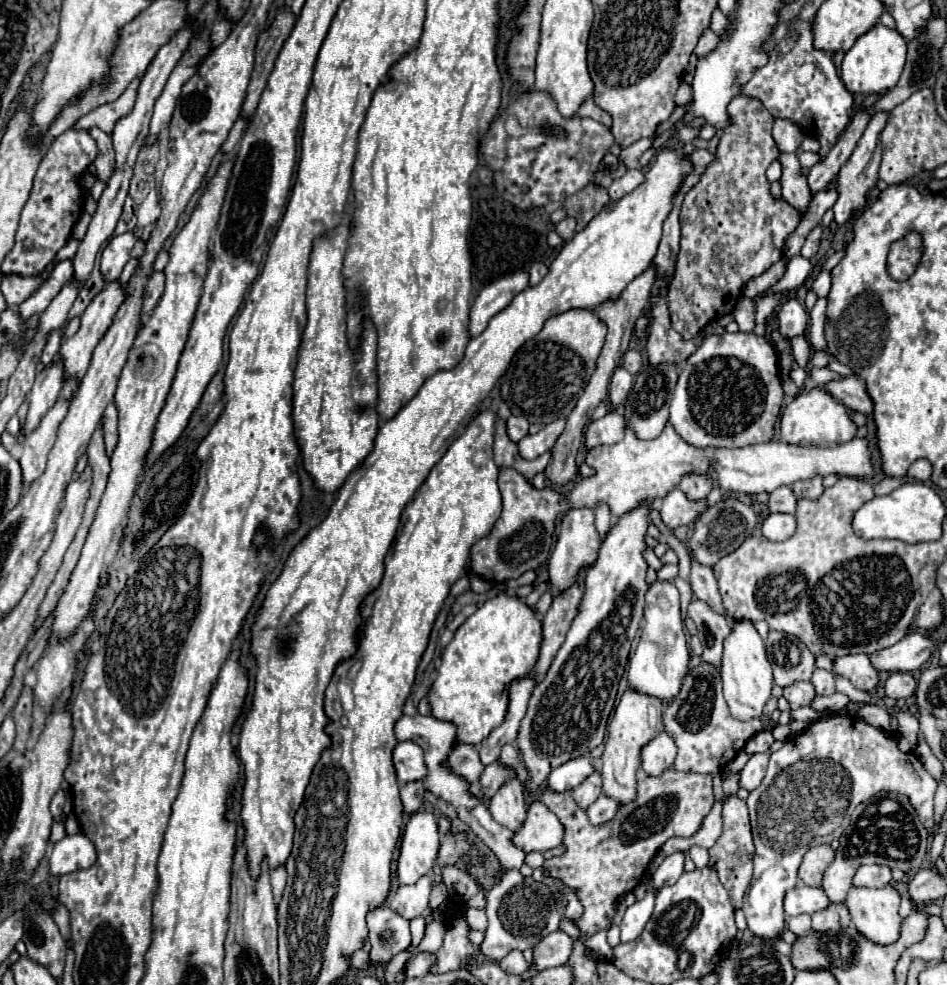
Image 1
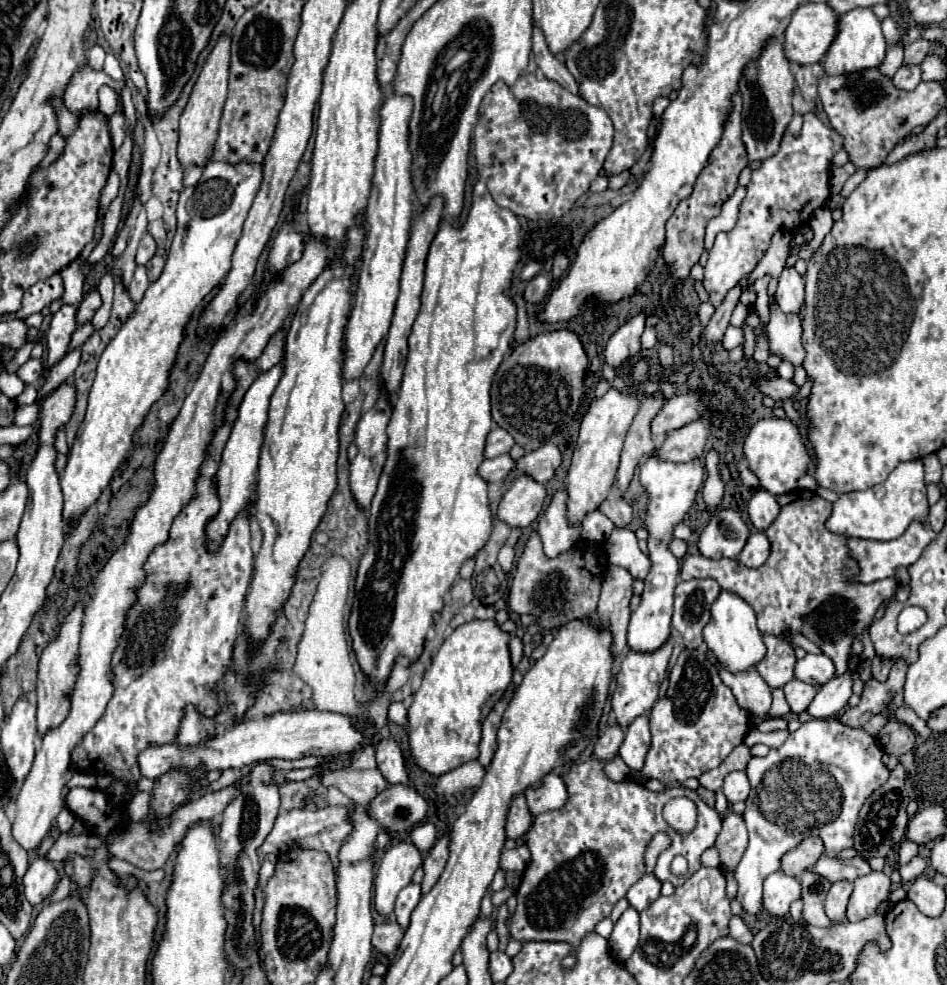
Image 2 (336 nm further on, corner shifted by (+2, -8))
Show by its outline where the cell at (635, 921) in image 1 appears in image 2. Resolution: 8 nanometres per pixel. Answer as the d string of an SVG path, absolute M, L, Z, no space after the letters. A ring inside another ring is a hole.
M627 908L621 918L615 922L609 936L609 950L617 962L625 962L639 942L639 912Z

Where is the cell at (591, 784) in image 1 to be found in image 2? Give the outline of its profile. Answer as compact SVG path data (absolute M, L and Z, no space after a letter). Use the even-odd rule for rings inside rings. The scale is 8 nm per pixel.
M619 724L607 726L605 732L599 736L599 740L595 744L593 756L597 760L611 760L613 756L617 756L617 750L619 750L619 746L623 742L623 736L625 736L625 730Z

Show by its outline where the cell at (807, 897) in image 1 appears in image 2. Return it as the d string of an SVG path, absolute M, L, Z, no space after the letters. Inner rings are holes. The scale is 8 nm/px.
M781 870L769 874L763 882L763 906L773 916L785 916L793 900L801 898L801 884L797 878L783 874Z

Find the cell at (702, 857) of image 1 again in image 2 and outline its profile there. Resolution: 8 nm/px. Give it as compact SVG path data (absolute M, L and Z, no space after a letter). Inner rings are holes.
M711 846L711 848L707 848L705 852L703 852L703 856L701 856L701 862L705 864L705 866L719 866L721 864L721 858L719 858L719 852L717 852L717 848L715 846Z

